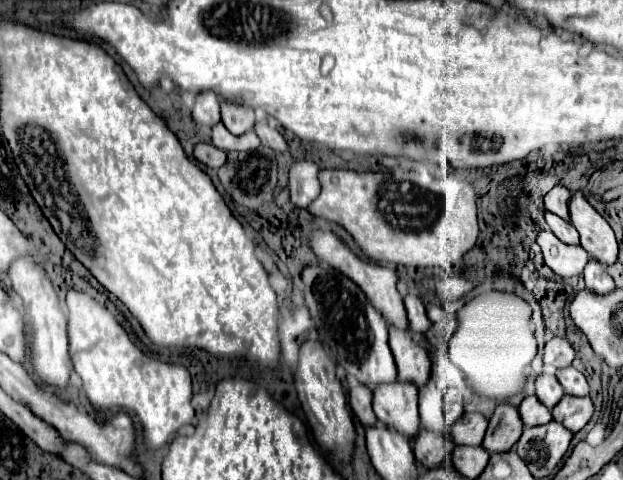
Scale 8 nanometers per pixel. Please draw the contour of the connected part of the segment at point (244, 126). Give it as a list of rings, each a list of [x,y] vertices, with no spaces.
[[[220,102],[222,104],[222,122],[232,134],[244,134],[254,126],[254,112],[246,106],[234,102]]]

